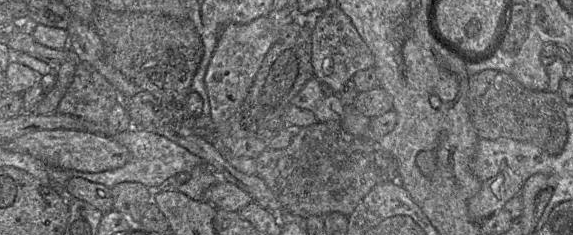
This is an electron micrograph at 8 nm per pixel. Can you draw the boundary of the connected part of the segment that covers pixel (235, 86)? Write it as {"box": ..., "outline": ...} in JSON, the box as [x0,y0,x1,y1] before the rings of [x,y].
{"box":[205,16,277,159],"outline":[[[261,16],[248,24],[230,24],[220,33],[205,73],[205,87],[210,104],[210,117],[215,127],[215,138],[211,139],[217,149],[224,148],[236,157],[256,159],[269,142],[255,137],[237,137],[231,134],[228,120],[246,98],[262,62],[277,39],[277,29],[268,16]]]}

